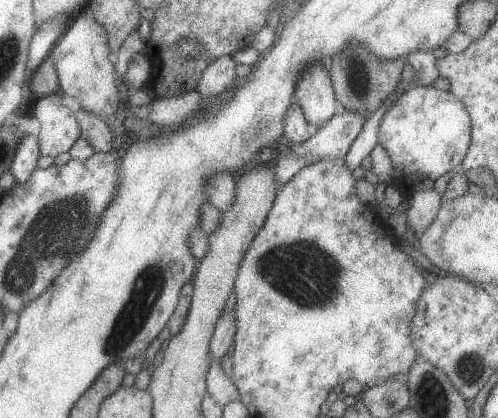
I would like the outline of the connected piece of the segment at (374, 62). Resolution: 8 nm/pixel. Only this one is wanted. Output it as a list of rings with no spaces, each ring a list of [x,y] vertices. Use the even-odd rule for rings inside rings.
[[[353,40],[328,60],[327,68],[337,101],[347,110],[371,115],[381,105],[381,101],[394,92],[406,59],[405,56],[386,60],[378,58],[365,44]]]

